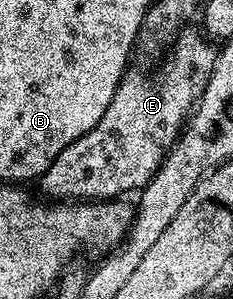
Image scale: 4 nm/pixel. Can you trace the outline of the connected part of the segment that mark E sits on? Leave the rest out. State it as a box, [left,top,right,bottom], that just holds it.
[38,30,217,201]

